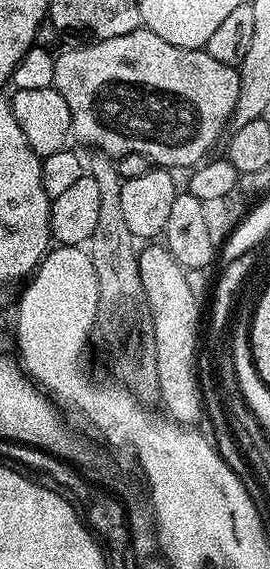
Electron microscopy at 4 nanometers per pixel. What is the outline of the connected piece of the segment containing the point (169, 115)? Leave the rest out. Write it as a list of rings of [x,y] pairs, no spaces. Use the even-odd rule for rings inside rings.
[[[143,26],[134,30],[131,34],[123,34],[119,38],[107,38],[100,40],[97,44],[87,44],[84,46],[70,47],[70,52],[58,55],[55,59],[55,74],[53,75],[53,87],[67,102],[67,110],[71,110],[71,122],[73,123],[72,135],[82,140],[82,145],[88,146],[99,152],[104,152],[110,158],[120,158],[127,154],[139,154],[145,156],[150,162],[157,166],[164,166],[169,170],[177,168],[192,169],[202,163],[205,156],[212,148],[213,143],[221,136],[221,131],[230,127],[233,119],[235,102],[239,98],[239,72],[236,67],[215,62],[211,54],[199,48],[180,48],[171,46],[171,42],[163,42],[155,34],[151,34]]]

